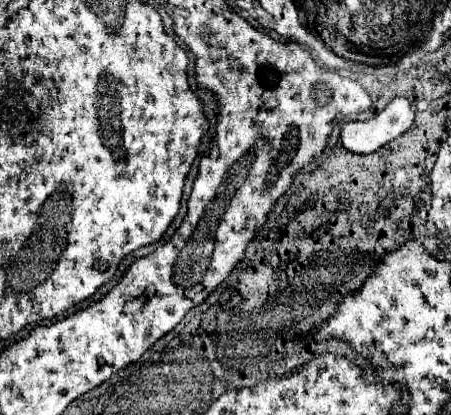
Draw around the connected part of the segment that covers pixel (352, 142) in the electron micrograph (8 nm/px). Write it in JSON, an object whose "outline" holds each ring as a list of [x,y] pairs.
{"outline":[[[396,96],[372,120],[346,122],[340,132],[342,146],[356,154],[376,152],[380,146],[402,136],[414,122],[414,110],[406,98]]]}

